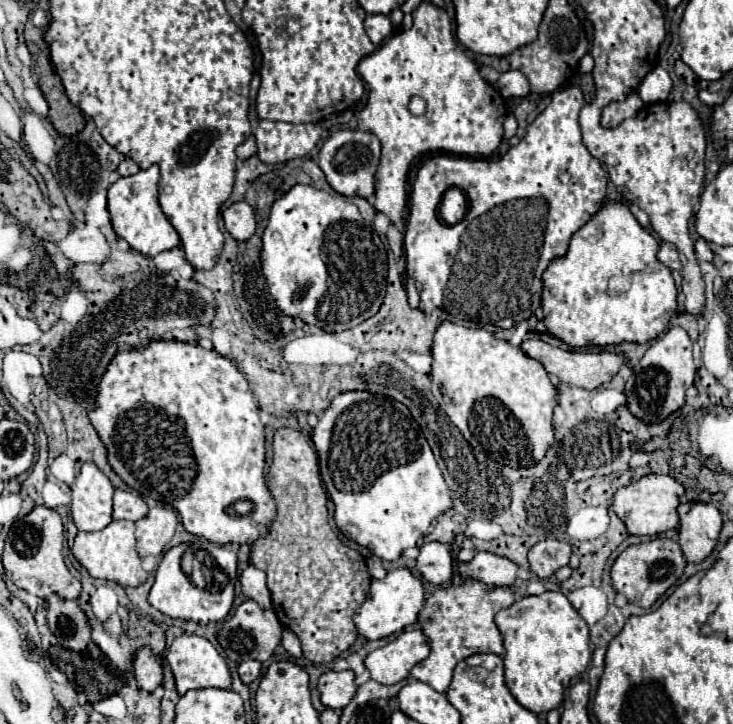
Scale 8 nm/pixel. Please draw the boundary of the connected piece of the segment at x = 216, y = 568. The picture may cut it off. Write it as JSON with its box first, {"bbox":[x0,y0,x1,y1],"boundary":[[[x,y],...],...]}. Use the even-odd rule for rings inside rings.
{"bbox":[148,540,236,624],"boundary":[[[208,540],[178,544],[164,554],[148,602],[170,618],[194,620],[202,624],[220,622],[232,608],[236,578],[236,554],[226,546]]]}

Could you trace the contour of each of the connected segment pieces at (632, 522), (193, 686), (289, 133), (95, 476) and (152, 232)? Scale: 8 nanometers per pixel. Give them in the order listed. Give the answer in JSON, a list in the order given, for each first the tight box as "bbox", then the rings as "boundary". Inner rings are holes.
[{"bbox":[612,474,684,536],"boundary":[[[650,474],[650,476],[642,476],[630,486],[620,488],[612,500],[612,510],[616,512],[620,520],[624,520],[630,534],[652,536],[652,534],[660,534],[660,532],[678,528],[676,508],[680,504],[680,496],[684,496],[684,486],[676,478]]]},{"bbox":[166,634,232,696],"boundary":[[[196,634],[178,636],[166,654],[166,662],[172,668],[172,674],[176,680],[176,690],[180,696],[184,696],[188,690],[200,690],[200,688],[224,688],[226,690],[232,684],[226,660],[202,636],[196,636]]]},{"bbox":[254,120,322,164],"boundary":[[[258,120],[254,136],[258,158],[264,164],[276,164],[292,160],[296,156],[306,156],[318,144],[322,136],[322,126],[318,122],[292,124]]]},{"bbox":[70,462,114,532],"boundary":[[[92,462],[82,464],[80,474],[72,484],[70,514],[78,530],[94,532],[112,522],[114,486]]]},{"bbox":[108,166,180,256],"boundary":[[[152,166],[148,170],[140,170],[134,176],[120,178],[108,188],[108,212],[110,212],[114,232],[118,234],[118,238],[126,240],[132,250],[144,256],[156,256],[158,252],[172,250],[180,244],[178,232],[160,210],[158,182],[160,182],[158,166]]]}]

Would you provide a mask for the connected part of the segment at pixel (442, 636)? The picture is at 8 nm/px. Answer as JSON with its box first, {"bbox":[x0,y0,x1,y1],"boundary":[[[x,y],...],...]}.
{"bbox":[410,580,514,692],"boundary":[[[466,580],[458,586],[446,586],[434,590],[418,616],[418,626],[426,632],[432,650],[426,660],[418,662],[412,668],[410,672],[412,678],[430,684],[438,692],[446,692],[452,682],[456,662],[480,652],[492,652],[500,656],[504,652],[504,646],[502,636],[494,624],[494,616],[502,608],[508,608],[512,602],[514,602],[512,588],[484,586],[476,580]]]}

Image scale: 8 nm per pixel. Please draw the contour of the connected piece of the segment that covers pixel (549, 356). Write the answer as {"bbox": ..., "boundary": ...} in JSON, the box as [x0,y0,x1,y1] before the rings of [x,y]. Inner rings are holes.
{"bbox":[518,338,624,390],"boundary":[[[538,338],[532,340],[524,340],[518,346],[526,356],[538,360],[548,374],[554,374],[560,382],[566,382],[570,386],[578,386],[578,388],[586,388],[586,390],[594,390],[606,382],[610,382],[616,372],[620,370],[620,366],[624,364],[624,356],[622,354],[612,354],[612,352],[574,352],[574,350],[562,350],[556,346],[550,346]]]}

